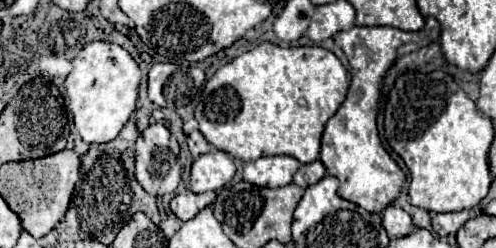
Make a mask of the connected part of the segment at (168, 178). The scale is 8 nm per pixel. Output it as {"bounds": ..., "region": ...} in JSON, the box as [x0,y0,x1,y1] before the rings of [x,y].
{"bounds":[135,123,181,197],"region":[[[153,123],[139,135],[135,143],[135,177],[149,195],[163,197],[177,189],[181,181],[181,167],[179,167],[177,155],[179,155],[177,139],[169,133],[165,125]]]}

